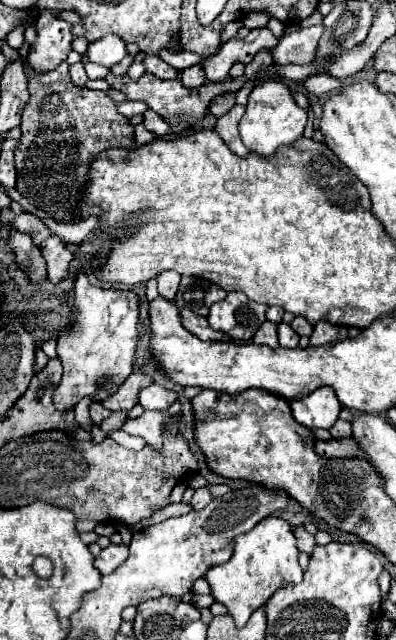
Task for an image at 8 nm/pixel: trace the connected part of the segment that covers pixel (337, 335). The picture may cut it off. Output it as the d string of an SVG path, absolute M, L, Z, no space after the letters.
M317 322L309 340L311 340L313 346L321 346L321 344L345 340L347 334L349 334L349 330L343 328L343 326L335 326L331 322Z

